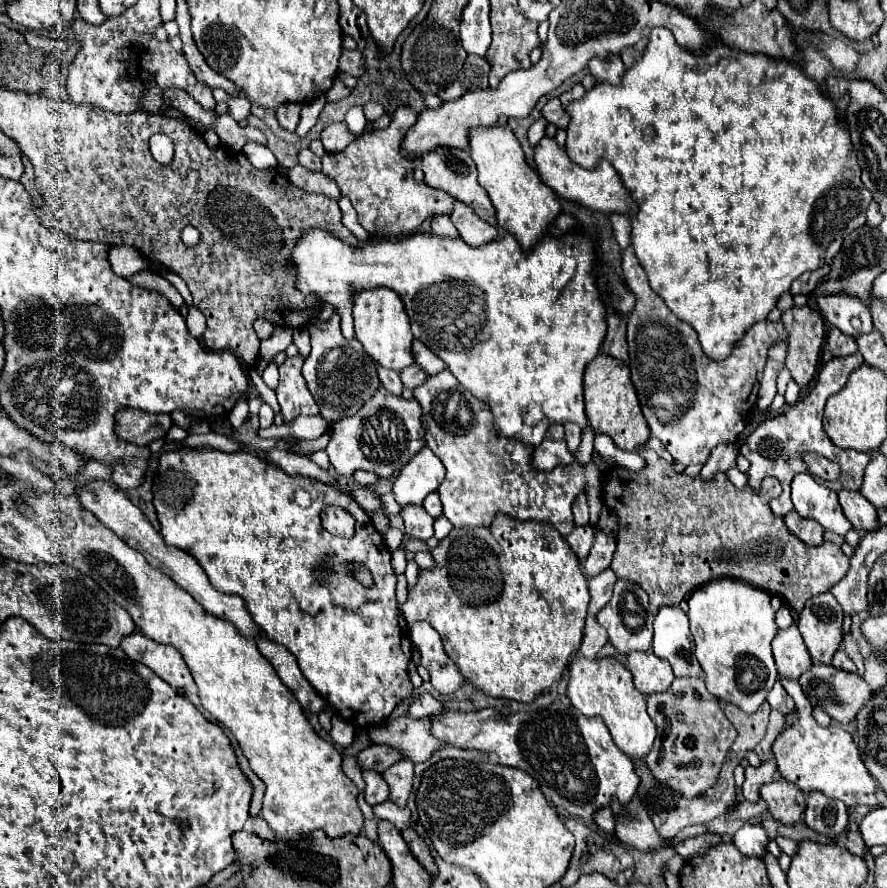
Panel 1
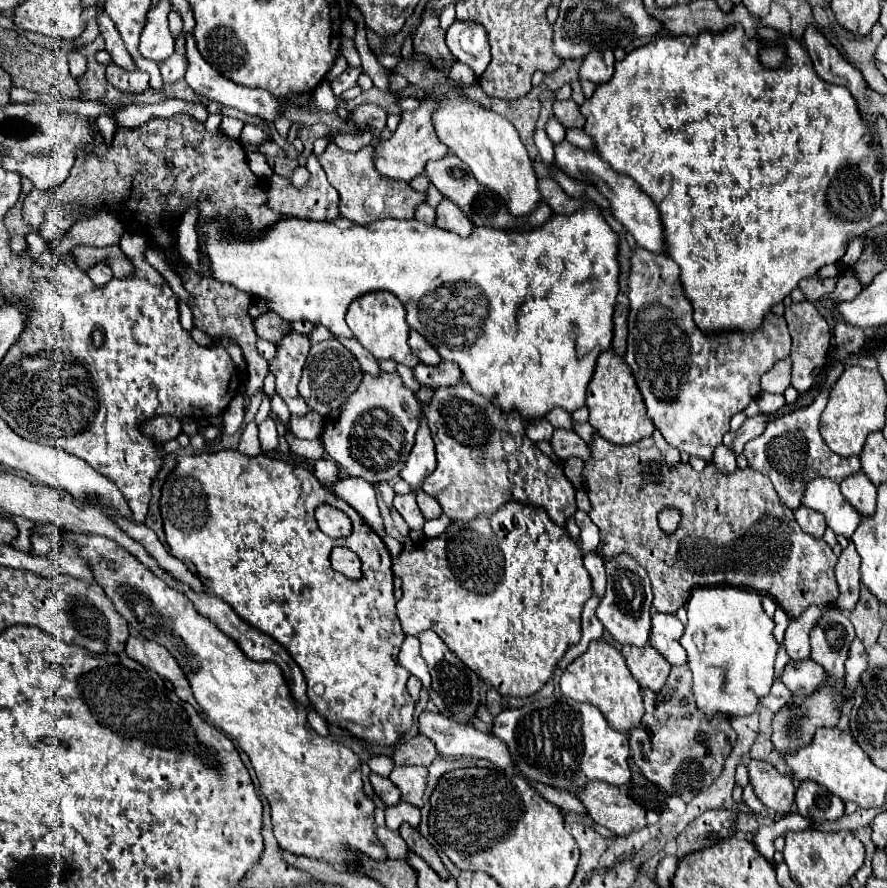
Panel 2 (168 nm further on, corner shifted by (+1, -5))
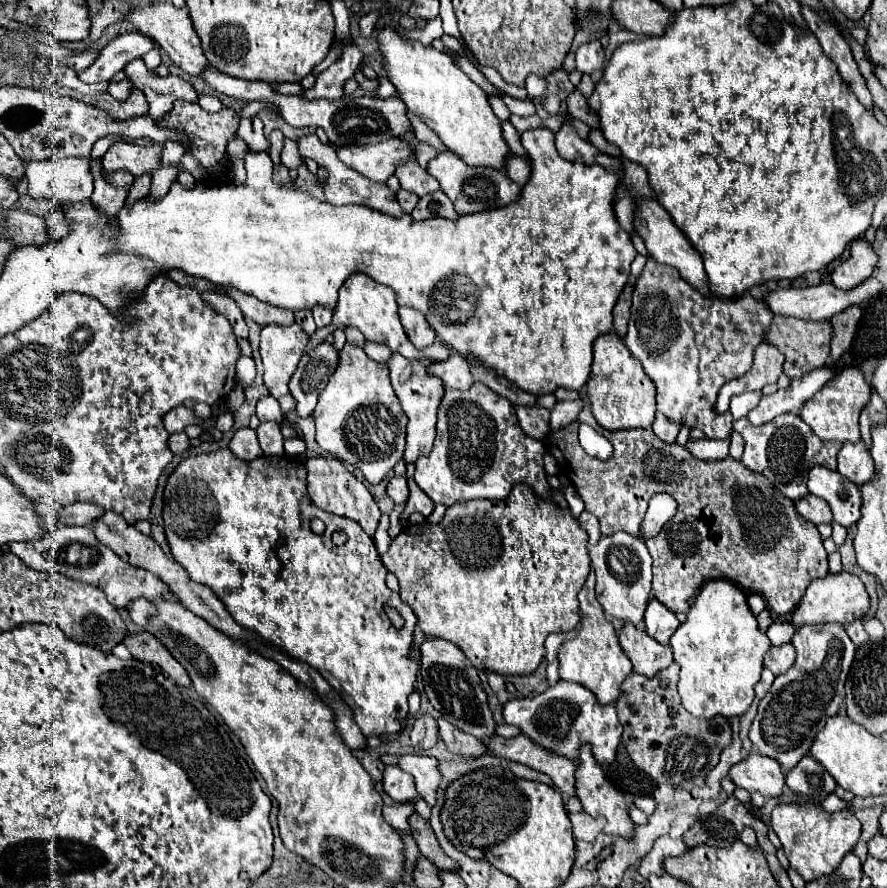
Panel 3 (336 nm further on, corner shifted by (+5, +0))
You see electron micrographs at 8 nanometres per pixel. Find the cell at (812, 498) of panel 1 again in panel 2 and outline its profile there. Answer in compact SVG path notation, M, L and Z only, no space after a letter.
M819 477L809 481L801 497L801 505L821 513L827 527L831 527L837 535L845 535L847 539L861 523L861 515L843 499L839 485L831 479Z

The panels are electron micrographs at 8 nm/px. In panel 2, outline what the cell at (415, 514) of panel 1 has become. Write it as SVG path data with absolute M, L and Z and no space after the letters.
M407 493L407 495L397 495L393 501L393 507L399 511L399 515L405 519L405 523L409 525L409 529L413 531L421 531L425 525L423 513L417 507L415 501L415 493Z

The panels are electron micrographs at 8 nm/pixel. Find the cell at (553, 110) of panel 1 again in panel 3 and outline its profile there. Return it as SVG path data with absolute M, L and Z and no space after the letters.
M575 90L575 92L571 92L571 94L567 96L567 112L569 112L575 120L581 120L581 122L589 124L591 128L599 130L599 116L597 116L597 112L595 112L595 114L591 112L587 98L585 98L579 90Z

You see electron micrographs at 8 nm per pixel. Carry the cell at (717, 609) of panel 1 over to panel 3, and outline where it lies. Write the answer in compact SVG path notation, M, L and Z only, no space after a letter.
M715 580L703 586L687 614L687 622L677 628L669 646L673 660L681 666L677 690L683 708L699 718L713 718L715 714L731 718L741 716L751 706L753 686L761 678L763 654L771 642L759 630L743 590L727 580Z

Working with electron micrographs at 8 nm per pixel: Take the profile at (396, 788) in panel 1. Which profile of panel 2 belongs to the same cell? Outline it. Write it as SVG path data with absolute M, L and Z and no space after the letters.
M395 767L389 775L389 779L395 783L395 787L399 787L401 799L415 807L421 807L425 777L427 777L425 767Z

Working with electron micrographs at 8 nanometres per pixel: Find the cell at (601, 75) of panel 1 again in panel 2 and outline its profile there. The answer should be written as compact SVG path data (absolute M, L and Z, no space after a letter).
M607 49L603 53L591 51L591 55L587 55L583 59L579 77L589 79L589 81L593 81L597 85L607 83L611 79L611 75L613 75L613 65L615 65L615 57L612 50Z

